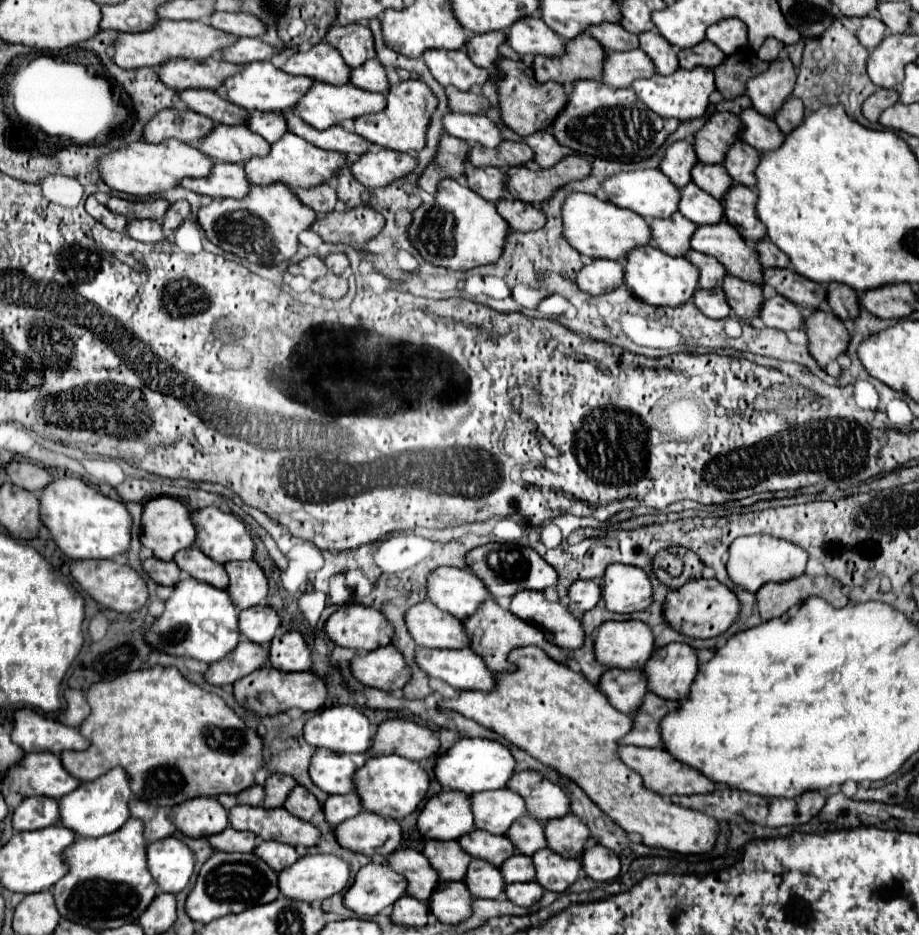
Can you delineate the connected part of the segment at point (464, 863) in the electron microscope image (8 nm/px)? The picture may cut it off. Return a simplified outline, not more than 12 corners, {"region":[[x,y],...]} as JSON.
{"region":[[426,841],[440,879],[462,881],[472,861],[458,841]]}

